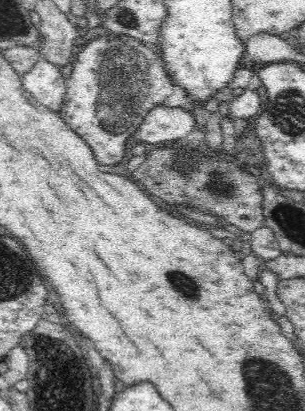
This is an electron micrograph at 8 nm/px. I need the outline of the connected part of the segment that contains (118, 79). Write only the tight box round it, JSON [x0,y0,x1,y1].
[20,35,173,165]

